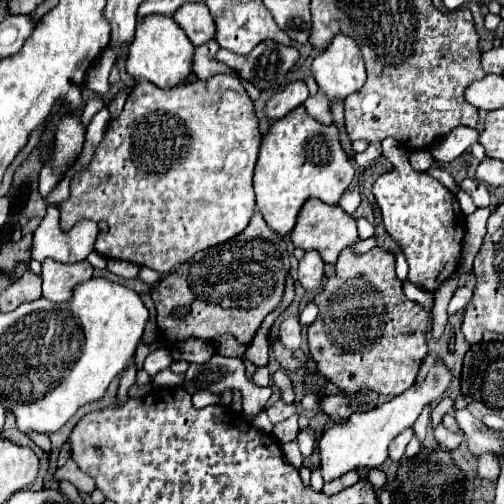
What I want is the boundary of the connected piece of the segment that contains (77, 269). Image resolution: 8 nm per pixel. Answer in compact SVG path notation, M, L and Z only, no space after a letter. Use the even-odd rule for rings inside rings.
M51 258L43 260L43 298L51 302L67 302L73 298L73 288L93 276L93 266L83 260L75 264L61 264Z

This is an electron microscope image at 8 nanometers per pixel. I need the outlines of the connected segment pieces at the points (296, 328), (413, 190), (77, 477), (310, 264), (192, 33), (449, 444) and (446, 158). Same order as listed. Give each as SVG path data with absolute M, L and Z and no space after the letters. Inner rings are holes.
M295 316L283 320L281 330L279 330L279 342L287 350L291 350L291 352L299 350L299 344L301 344L301 324L299 324L299 320Z
M388 137L381 142L381 147L384 157L395 166L393 172L381 174L373 184L373 194L381 208L385 230L403 246L405 258L409 262L409 280L423 290L437 290L439 284L449 278L459 264L465 226L457 198L433 176L415 172L409 166L407 149L403 144Z
M69 458L65 466L57 468L55 474L53 474L53 478L55 478L55 482L67 480L67 482L71 482L73 486L77 486L77 488L81 488L81 490L93 490L93 488L95 488L93 480L79 470L79 466L77 466L77 462L75 462L73 458Z
M305 252L299 262L299 282L307 292L317 292L325 280L325 262L317 252Z
M205 2L185 4L185 8L179 8L173 14L173 20L185 30L185 34L189 36L193 46L203 46L215 38L217 26L215 26L215 20L213 20L209 8L205 6Z
M439 424L437 428L435 428L435 440L437 440L437 444L439 446L443 446L445 450L453 450L453 448L457 448L459 444L461 444L461 440L463 440L463 436L461 436L461 432L449 432L443 424Z
M467 126L455 128L453 132L449 132L449 136L443 136L443 140L437 146L433 144L431 154L441 162L451 162L453 158L461 156L467 148L471 148L475 142L479 142L479 136L481 130L467 128Z

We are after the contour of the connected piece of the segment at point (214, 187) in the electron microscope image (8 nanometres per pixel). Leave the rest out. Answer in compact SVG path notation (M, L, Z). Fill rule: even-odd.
M213 76L213 80L197 80L171 90L137 82L119 118L109 122L89 168L71 180L71 194L59 204L61 230L69 232L81 220L107 222L107 232L99 232L95 242L97 254L169 272L189 262L197 252L213 248L247 228L255 210L251 178L261 142L253 102L233 76Z

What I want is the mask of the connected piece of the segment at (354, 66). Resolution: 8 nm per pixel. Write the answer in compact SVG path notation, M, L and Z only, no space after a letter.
M337 34L327 50L323 50L311 64L311 74L319 86L319 90L329 98L329 104L345 102L347 96L355 94L365 84L365 66L361 60L361 52L353 40L343 34Z

